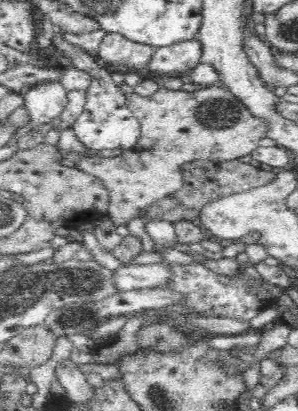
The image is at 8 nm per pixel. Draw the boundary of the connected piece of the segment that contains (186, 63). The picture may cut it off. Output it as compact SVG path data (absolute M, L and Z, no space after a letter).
M199 39L156 48L147 66L153 74L181 72L184 75L200 63L203 45Z

